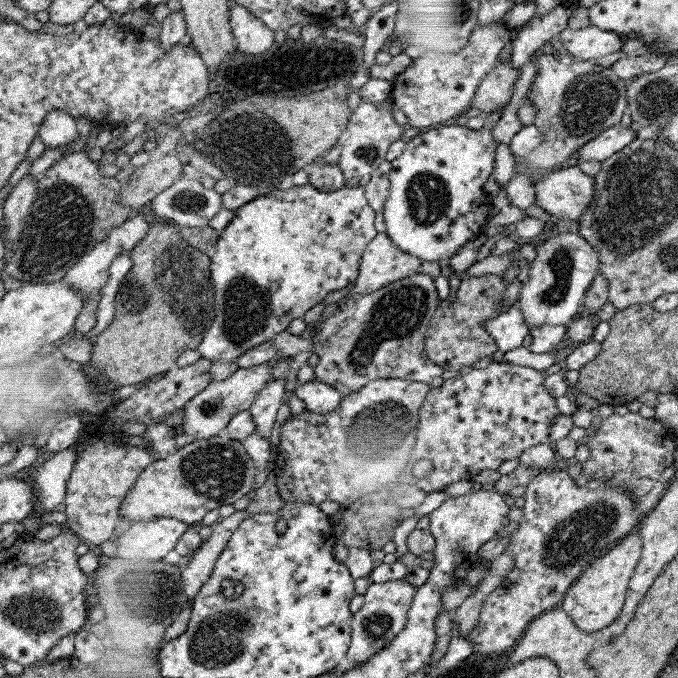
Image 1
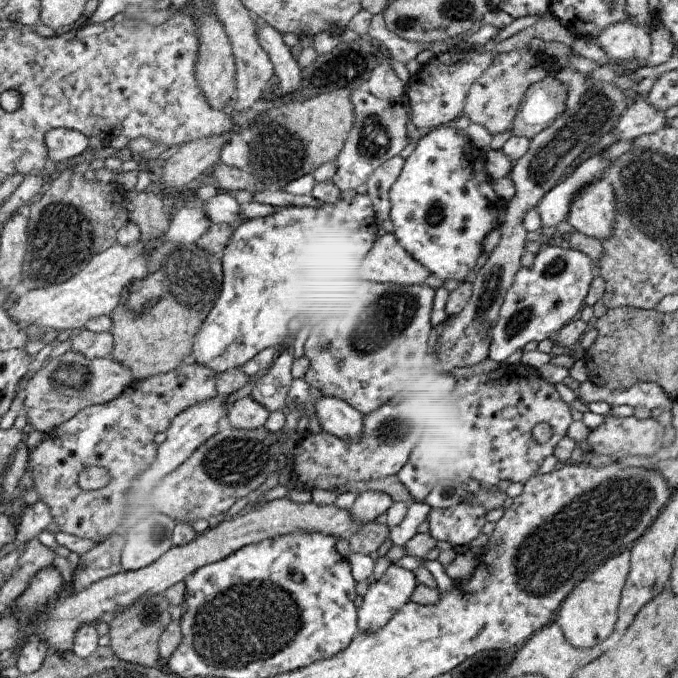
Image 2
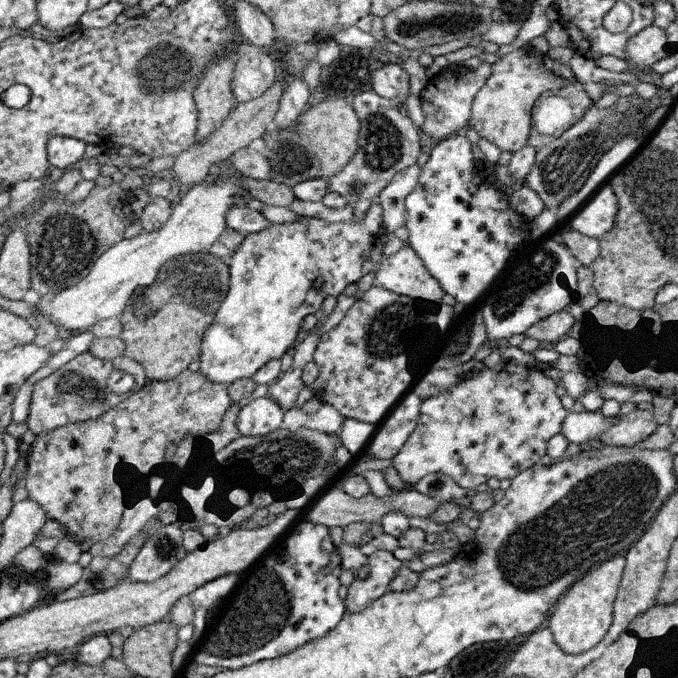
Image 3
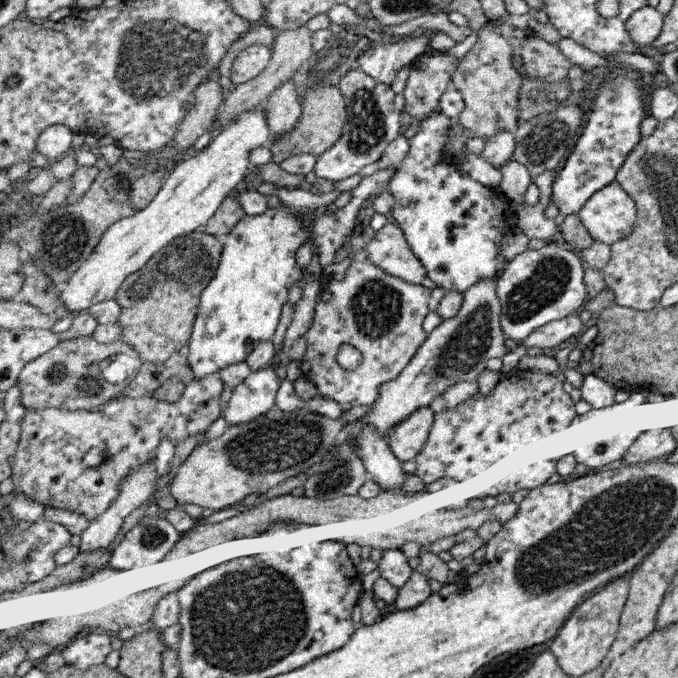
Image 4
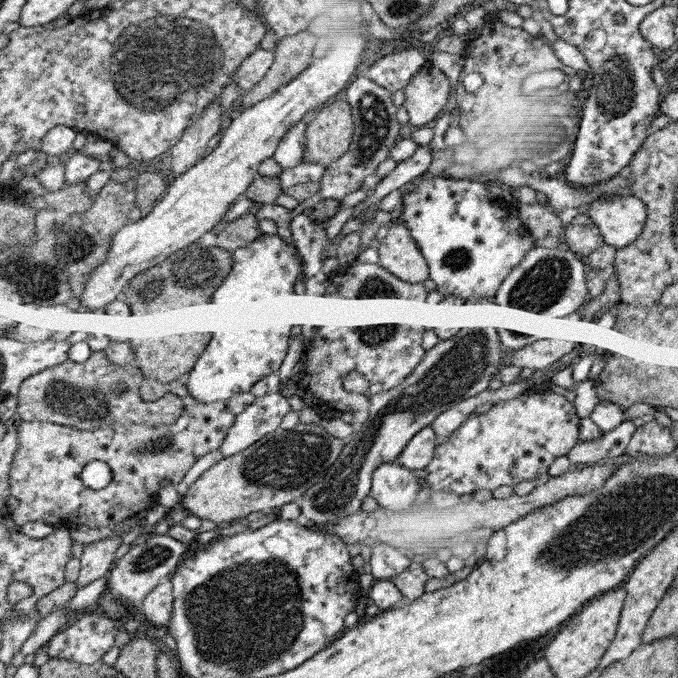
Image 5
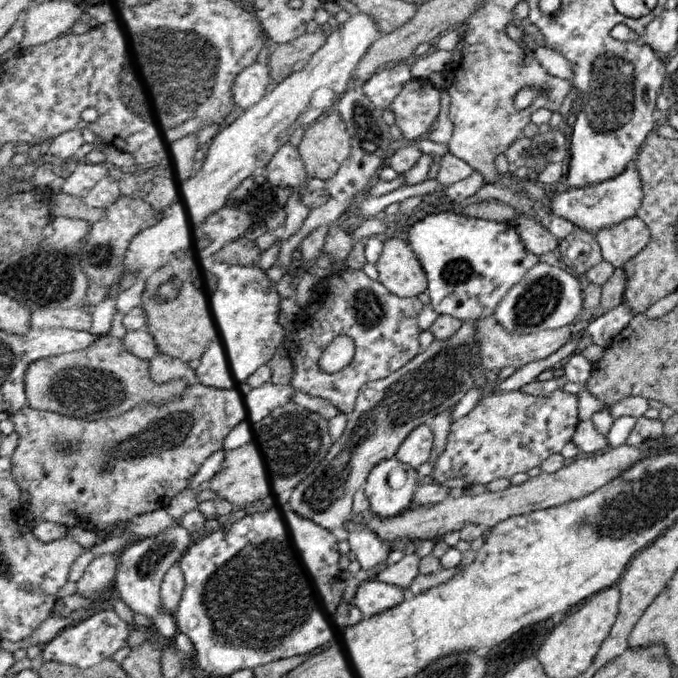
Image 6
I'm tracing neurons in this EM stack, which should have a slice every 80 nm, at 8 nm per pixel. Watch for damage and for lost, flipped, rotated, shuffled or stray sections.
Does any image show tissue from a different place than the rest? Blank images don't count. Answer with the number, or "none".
none

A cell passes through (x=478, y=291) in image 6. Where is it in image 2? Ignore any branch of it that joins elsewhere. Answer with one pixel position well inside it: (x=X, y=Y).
(x=441, y=207)

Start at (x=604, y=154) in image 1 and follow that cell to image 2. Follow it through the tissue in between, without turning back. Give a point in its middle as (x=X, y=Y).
(x=640, y=119)

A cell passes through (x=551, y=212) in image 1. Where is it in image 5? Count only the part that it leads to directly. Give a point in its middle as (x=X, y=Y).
(x=620, y=219)

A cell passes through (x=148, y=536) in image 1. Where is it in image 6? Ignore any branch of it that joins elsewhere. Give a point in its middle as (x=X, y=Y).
(x=139, y=582)

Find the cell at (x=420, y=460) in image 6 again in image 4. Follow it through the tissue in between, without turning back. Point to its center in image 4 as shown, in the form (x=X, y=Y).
(x=407, y=439)

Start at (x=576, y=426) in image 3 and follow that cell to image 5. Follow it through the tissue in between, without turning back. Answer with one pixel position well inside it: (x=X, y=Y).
(x=612, y=443)

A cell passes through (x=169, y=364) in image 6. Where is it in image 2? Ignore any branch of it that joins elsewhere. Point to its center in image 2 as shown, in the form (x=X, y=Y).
(x=119, y=435)

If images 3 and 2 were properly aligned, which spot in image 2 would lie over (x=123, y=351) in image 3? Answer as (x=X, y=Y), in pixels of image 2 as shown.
(x=118, y=347)

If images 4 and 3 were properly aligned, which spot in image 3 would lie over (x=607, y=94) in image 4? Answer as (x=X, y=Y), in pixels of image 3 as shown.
(x=620, y=113)

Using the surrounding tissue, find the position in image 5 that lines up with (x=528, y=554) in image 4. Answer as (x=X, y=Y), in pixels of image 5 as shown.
(x=524, y=553)

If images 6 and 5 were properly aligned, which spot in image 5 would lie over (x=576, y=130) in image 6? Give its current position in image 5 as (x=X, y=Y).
(x=581, y=118)

